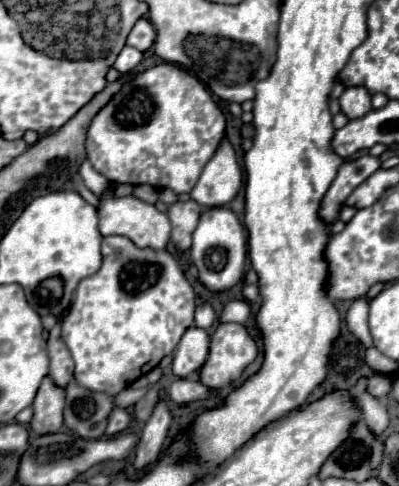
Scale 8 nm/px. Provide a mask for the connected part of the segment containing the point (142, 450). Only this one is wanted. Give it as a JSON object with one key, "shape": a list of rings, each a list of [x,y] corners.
{"shape":[[[159,399],[159,403],[153,409],[153,415],[145,423],[145,429],[143,429],[141,439],[139,439],[137,457],[135,457],[135,467],[137,469],[157,461],[157,457],[161,453],[161,447],[163,447],[163,441],[167,437],[169,425],[171,425],[171,413],[169,413],[167,401]]]}

